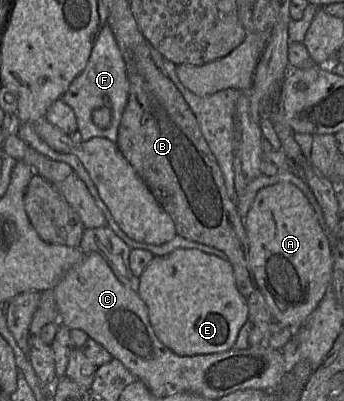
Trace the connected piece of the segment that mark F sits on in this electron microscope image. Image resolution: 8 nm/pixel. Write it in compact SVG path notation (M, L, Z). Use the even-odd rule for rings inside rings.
M105 24L97 36L86 67L71 82L68 90L61 96L61 99L75 113L78 131L83 142L94 137L100 137L116 144L118 128L123 111L127 105L128 95L129 81L125 62L112 29L109 25ZM103 107L107 108L111 113L111 122L107 128L99 128L92 121L93 111Z

